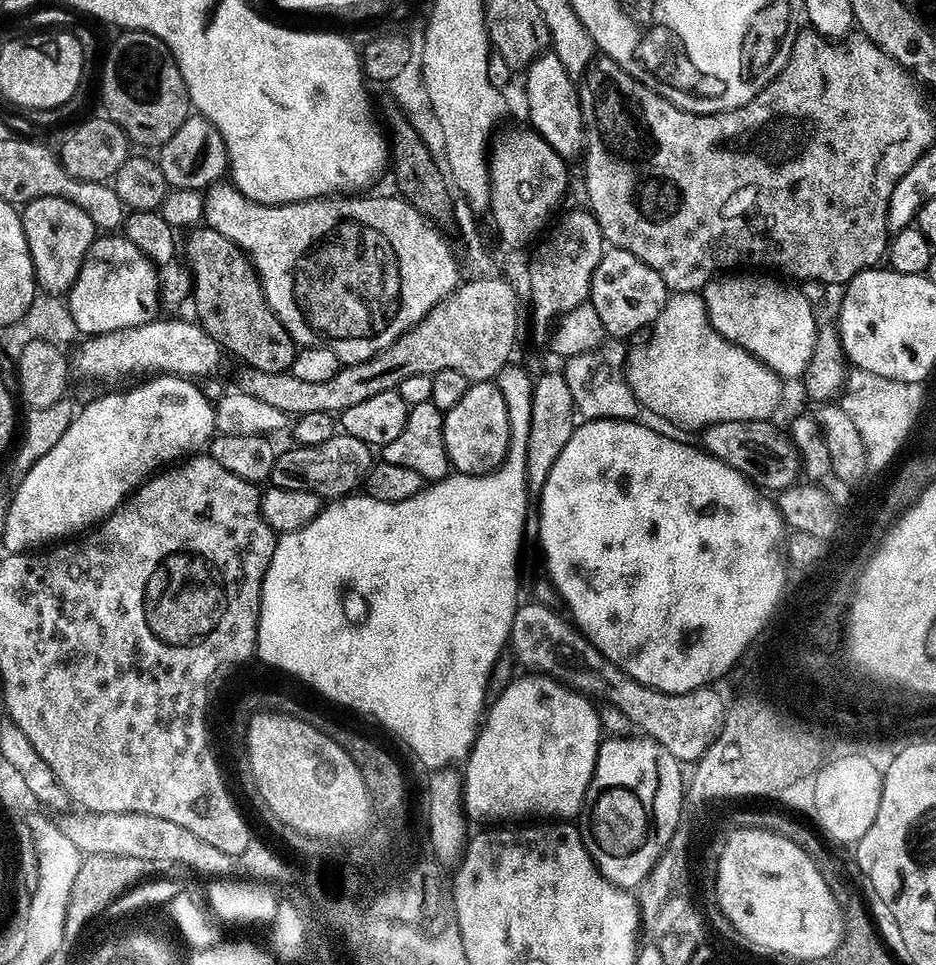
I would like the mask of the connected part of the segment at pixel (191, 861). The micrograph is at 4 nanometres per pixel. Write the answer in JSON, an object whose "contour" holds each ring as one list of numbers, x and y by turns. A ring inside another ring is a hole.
{"contour":[[89,812,63,817,62,831,64,837,70,838,70,842,80,851,81,857,103,856,109,858,118,855,123,858,140,858,151,866,158,864,177,864,180,868,193,868,201,872,205,878,232,878,237,875,237,857,230,854,222,854,222,850,215,849,208,842,202,842,188,830,182,830,182,826,174,822,166,822,166,818,154,818,146,814,102,814,101,812]]}

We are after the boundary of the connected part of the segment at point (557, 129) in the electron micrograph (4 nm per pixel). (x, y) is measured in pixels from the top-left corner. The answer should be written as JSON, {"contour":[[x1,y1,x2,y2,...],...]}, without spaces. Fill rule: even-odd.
{"contour":[[545,54,527,69,528,76,528,116,532,119,531,127,548,145,566,162,572,162,576,155,586,148,586,133,584,130,584,112,580,108,580,94,577,81,566,70,559,57,555,54]]}

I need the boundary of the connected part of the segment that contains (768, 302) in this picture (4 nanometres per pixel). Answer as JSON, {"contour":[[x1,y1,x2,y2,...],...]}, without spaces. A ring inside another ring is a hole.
{"contour":[[724,274,704,287,704,305,719,336,758,357,777,376,800,378,808,371,818,343,816,312,802,293,779,282,784,283,768,274]]}

